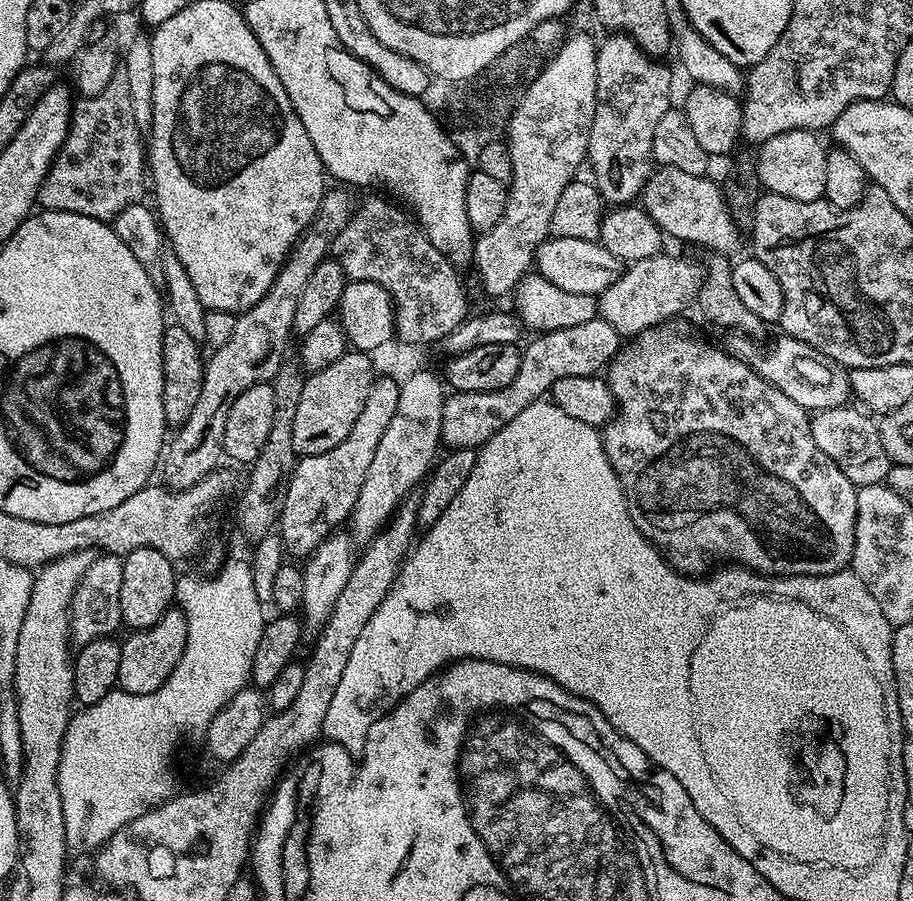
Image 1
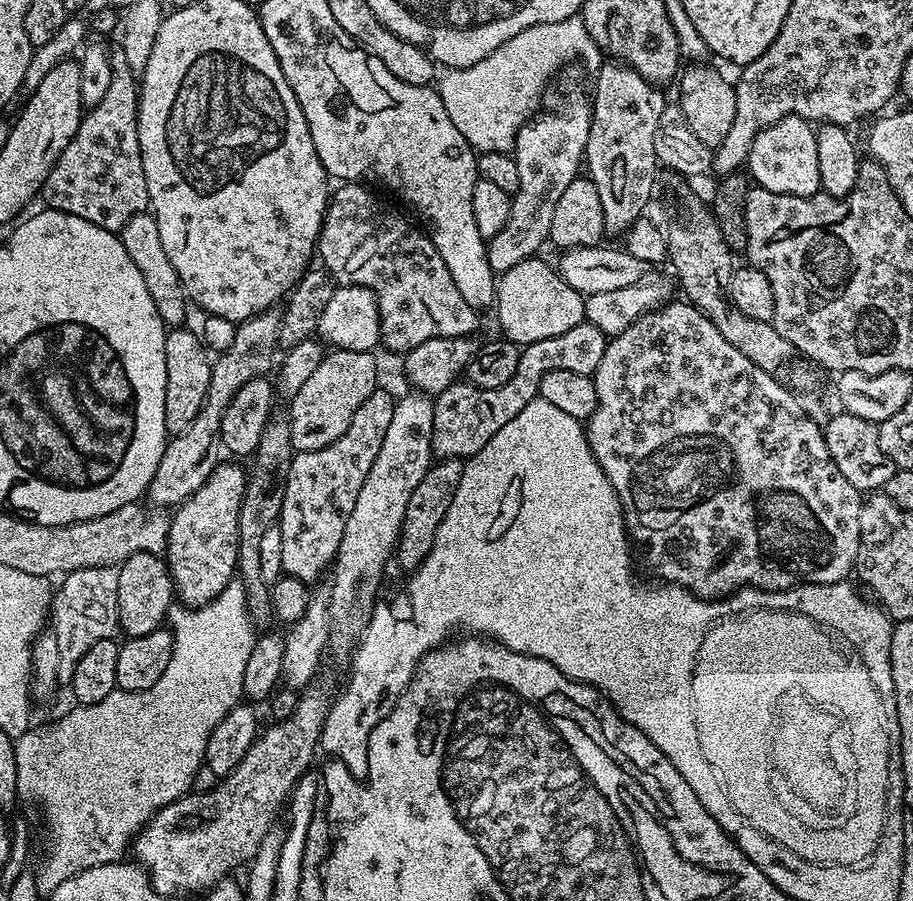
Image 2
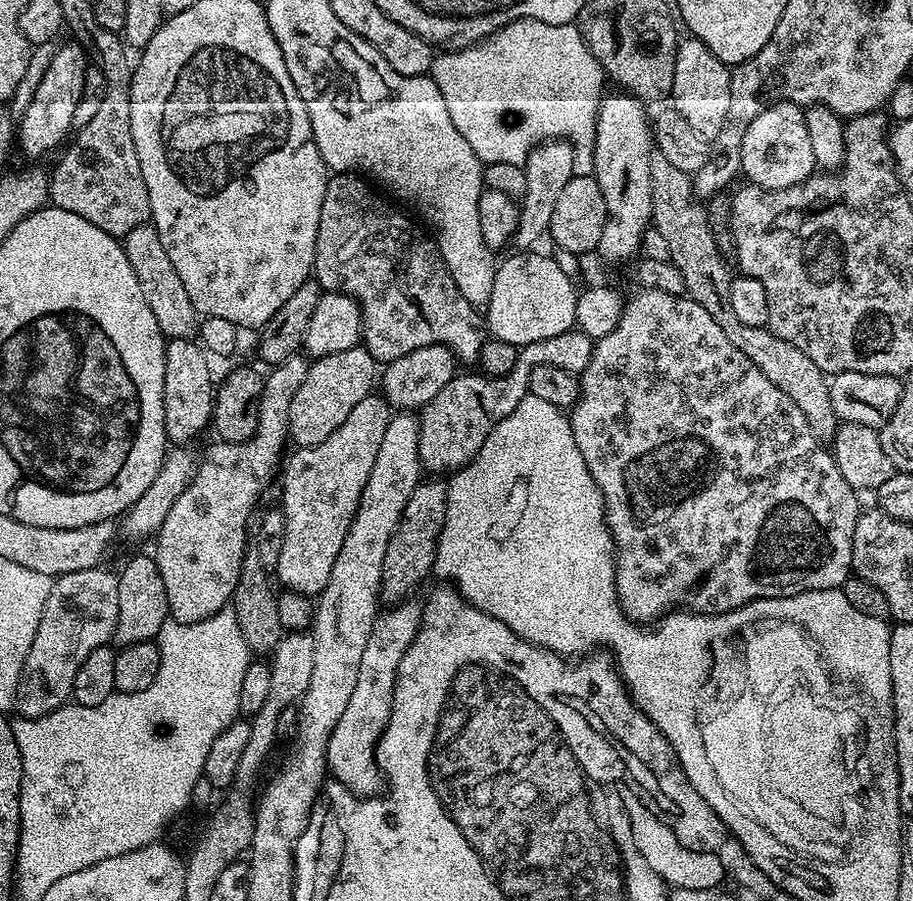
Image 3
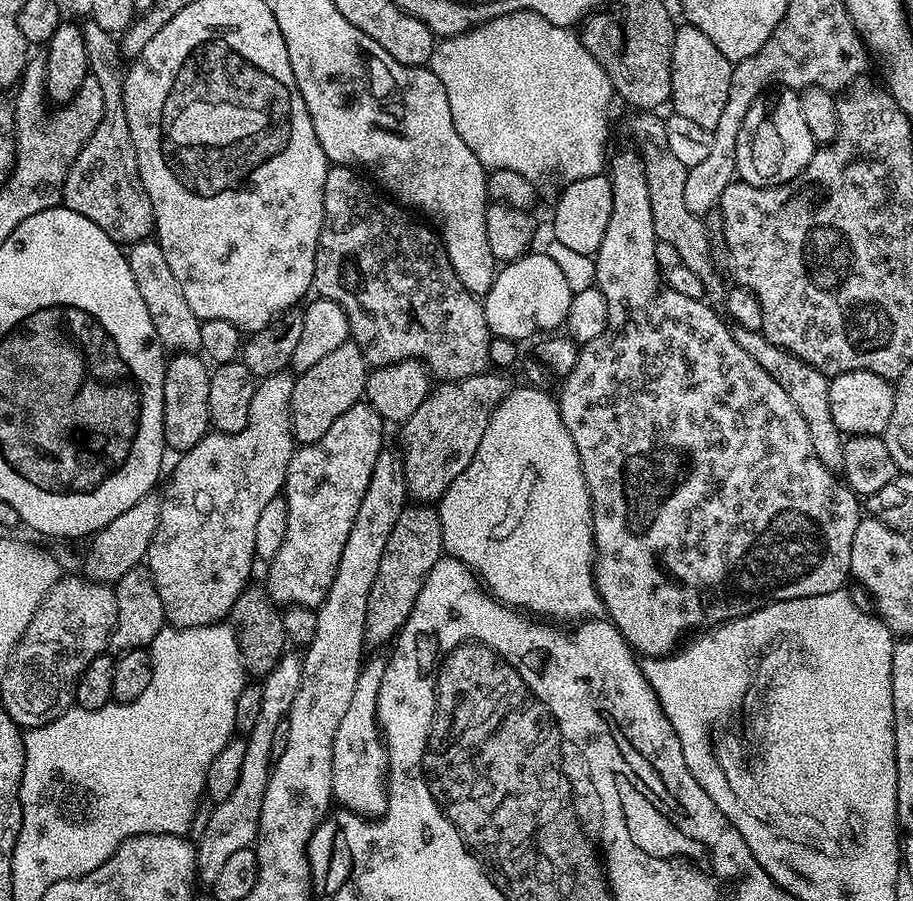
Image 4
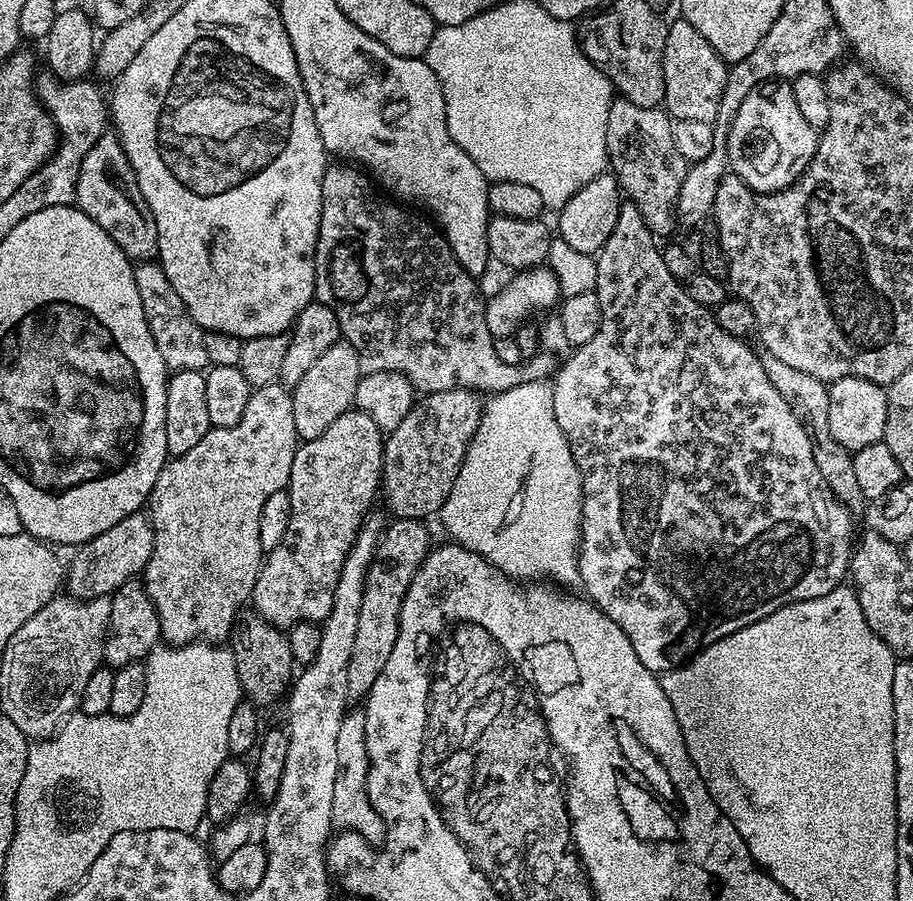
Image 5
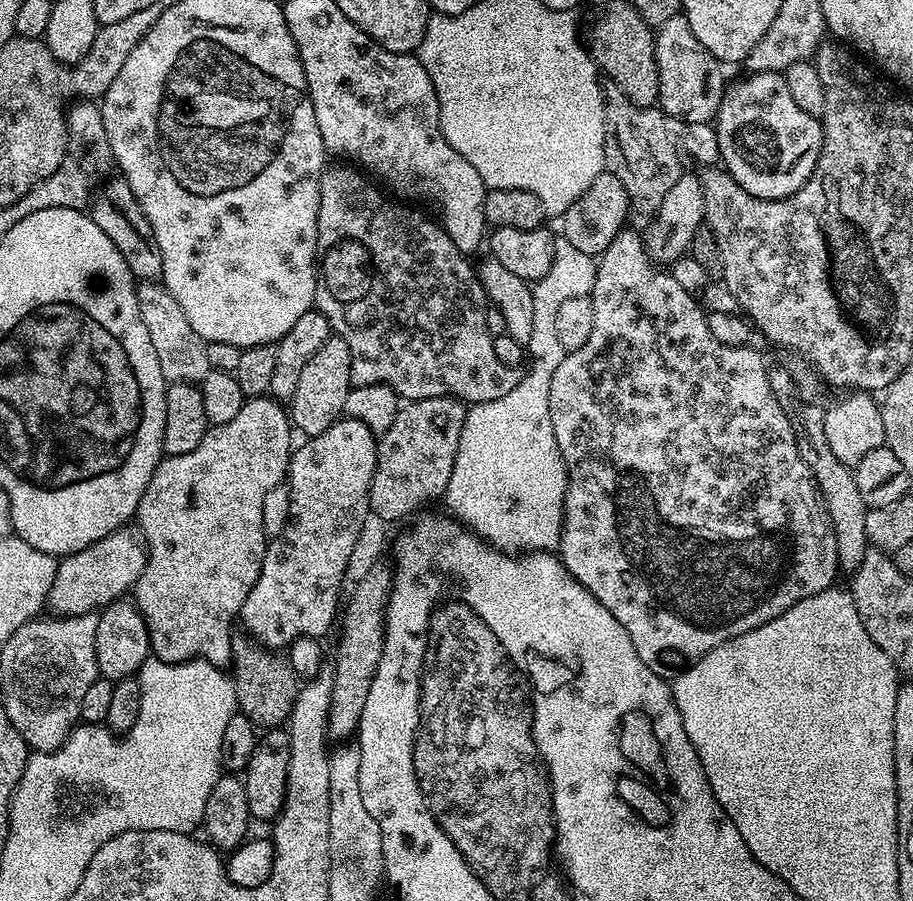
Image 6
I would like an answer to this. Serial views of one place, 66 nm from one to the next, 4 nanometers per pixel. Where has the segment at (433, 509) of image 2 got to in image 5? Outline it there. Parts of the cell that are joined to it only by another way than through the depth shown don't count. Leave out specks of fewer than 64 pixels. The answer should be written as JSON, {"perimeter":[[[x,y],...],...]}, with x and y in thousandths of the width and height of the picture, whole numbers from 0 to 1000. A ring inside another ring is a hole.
{"perimeter":[[[430,576],[416,592],[416,600],[412,614],[407,617],[407,626],[403,629],[396,655],[396,670],[392,676],[392,699],[388,703],[383,739],[379,744],[382,778],[394,779],[402,774],[414,748],[418,748],[418,739],[423,739],[423,734],[427,730],[427,721],[432,721],[445,655],[449,653],[453,637],[460,632],[471,612],[469,584],[462,577]]]}

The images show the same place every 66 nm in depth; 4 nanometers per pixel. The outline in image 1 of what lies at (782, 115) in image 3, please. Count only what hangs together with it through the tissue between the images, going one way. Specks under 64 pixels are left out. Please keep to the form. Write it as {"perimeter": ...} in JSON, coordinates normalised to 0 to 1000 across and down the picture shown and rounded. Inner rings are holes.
{"perimeter":[[[871,142],[864,147],[846,151],[838,160],[831,161],[827,174],[834,205],[849,218],[860,218],[874,224],[892,224],[899,221],[905,211],[905,175],[907,169],[905,164],[898,161],[898,155],[894,151],[897,150],[893,145],[884,142]]]}

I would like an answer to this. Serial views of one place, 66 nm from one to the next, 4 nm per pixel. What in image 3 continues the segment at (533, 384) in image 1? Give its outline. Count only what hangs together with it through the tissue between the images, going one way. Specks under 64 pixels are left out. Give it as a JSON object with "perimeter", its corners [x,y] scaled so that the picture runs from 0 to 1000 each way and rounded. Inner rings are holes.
{"perimeter":[[[627,364],[620,371],[611,371],[607,375],[594,375],[594,380],[581,380],[573,383],[572,393],[553,417],[508,417],[501,415],[496,422],[488,424],[475,442],[464,453],[459,454],[458,465],[460,481],[458,482],[458,504],[460,518],[469,526],[498,526],[508,519],[528,499],[528,491],[537,482],[543,466],[554,464],[567,455],[567,446],[579,438],[578,425],[581,411],[590,404],[611,406],[614,411],[624,411],[632,415],[640,413],[646,406],[648,396],[648,376],[634,364]],[[535,457],[543,457],[538,462]]]}

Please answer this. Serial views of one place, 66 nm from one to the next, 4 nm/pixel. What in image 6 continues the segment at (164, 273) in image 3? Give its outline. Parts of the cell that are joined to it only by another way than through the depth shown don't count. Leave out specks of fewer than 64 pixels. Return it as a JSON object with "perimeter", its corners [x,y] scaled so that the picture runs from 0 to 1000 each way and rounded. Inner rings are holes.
{"perimeter":[[[153,313],[149,316],[149,330],[151,331],[151,344],[156,349],[156,357],[160,357],[160,366],[164,366],[164,380],[169,380],[169,393],[173,393],[173,406],[177,406],[177,415],[184,426],[212,426],[226,420],[226,415],[232,412],[230,402],[226,402],[226,378],[217,371],[212,371],[212,362],[199,349],[199,340],[191,335],[191,326],[175,313]]]}

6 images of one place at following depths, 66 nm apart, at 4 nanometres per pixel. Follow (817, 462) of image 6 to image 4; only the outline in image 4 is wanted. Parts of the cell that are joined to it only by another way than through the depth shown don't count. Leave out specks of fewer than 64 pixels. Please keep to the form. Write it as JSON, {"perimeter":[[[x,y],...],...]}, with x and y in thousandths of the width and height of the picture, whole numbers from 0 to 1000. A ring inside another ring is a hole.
{"perimeter":[[[803,363],[802,374],[804,380],[808,380],[808,384],[813,384],[813,388],[817,388],[817,393],[821,393],[821,397],[826,397],[826,402],[830,402],[830,406],[835,406],[835,411],[839,411],[839,415],[843,415],[843,420],[848,420],[848,424],[852,424],[852,428],[857,428],[857,433],[861,433],[865,446],[874,451],[874,459],[878,459],[878,465],[883,467],[883,478],[887,481],[892,504],[900,508],[906,519],[923,521],[922,499],[926,485],[918,473],[913,473],[913,464],[909,459],[908,418],[892,406],[878,402],[878,397],[865,393],[857,384],[848,384],[848,380],[840,377],[834,367],[823,368],[816,364]]]}

